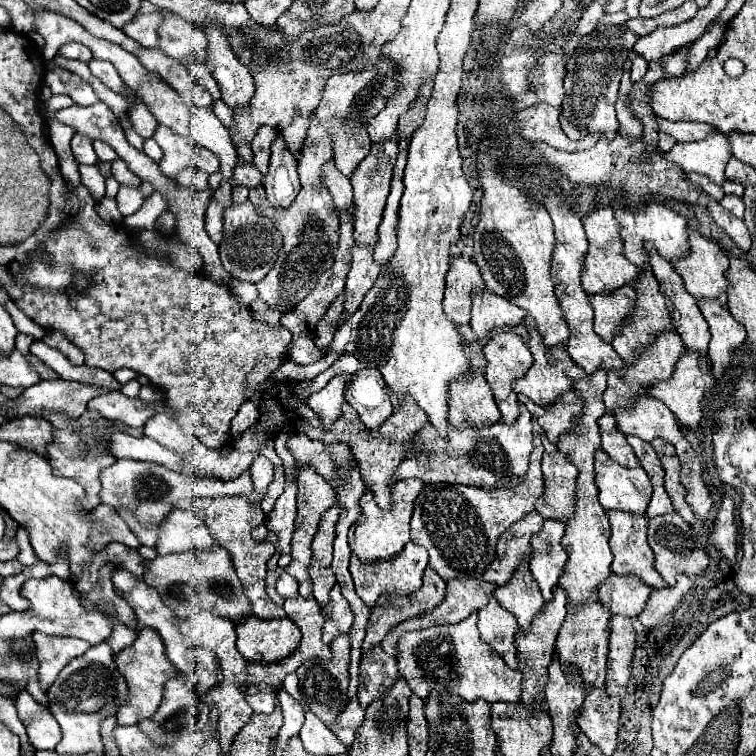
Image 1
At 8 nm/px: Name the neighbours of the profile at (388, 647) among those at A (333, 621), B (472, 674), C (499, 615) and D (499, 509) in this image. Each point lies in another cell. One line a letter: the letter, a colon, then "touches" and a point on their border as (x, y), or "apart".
A: apart
B: touches (429, 627)
C: touches (487, 602)
D: touches (463, 576)

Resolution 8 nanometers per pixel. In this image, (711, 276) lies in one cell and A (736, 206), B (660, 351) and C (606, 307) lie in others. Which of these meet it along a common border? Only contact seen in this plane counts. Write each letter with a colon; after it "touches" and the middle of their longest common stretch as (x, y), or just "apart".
A: apart
B: apart
C: apart

